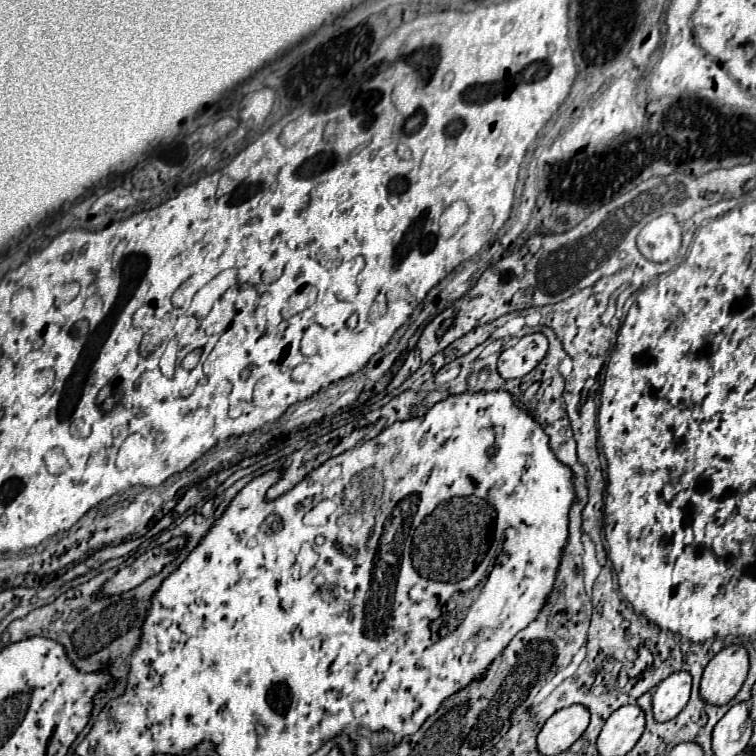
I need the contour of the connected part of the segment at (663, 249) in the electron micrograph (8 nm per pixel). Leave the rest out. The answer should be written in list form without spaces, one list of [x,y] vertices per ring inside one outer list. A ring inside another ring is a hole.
[[[663,214],[651,220],[637,236],[639,252],[651,262],[667,262],[681,248],[681,226],[673,214]]]

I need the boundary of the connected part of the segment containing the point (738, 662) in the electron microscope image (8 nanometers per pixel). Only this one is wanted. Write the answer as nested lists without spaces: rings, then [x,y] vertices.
[[[739,644],[723,648],[711,658],[701,678],[701,698],[709,704],[727,704],[747,678],[749,656]]]

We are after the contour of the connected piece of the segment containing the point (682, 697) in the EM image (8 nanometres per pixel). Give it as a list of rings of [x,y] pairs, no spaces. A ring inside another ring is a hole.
[[[685,670],[667,676],[653,692],[653,714],[657,722],[667,722],[675,718],[689,702],[691,694],[691,674]]]

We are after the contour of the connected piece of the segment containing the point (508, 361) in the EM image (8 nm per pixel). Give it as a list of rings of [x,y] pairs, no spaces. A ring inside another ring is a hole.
[[[541,332],[523,336],[511,348],[501,352],[497,370],[505,380],[523,378],[543,360],[545,352],[547,352],[547,338]]]

